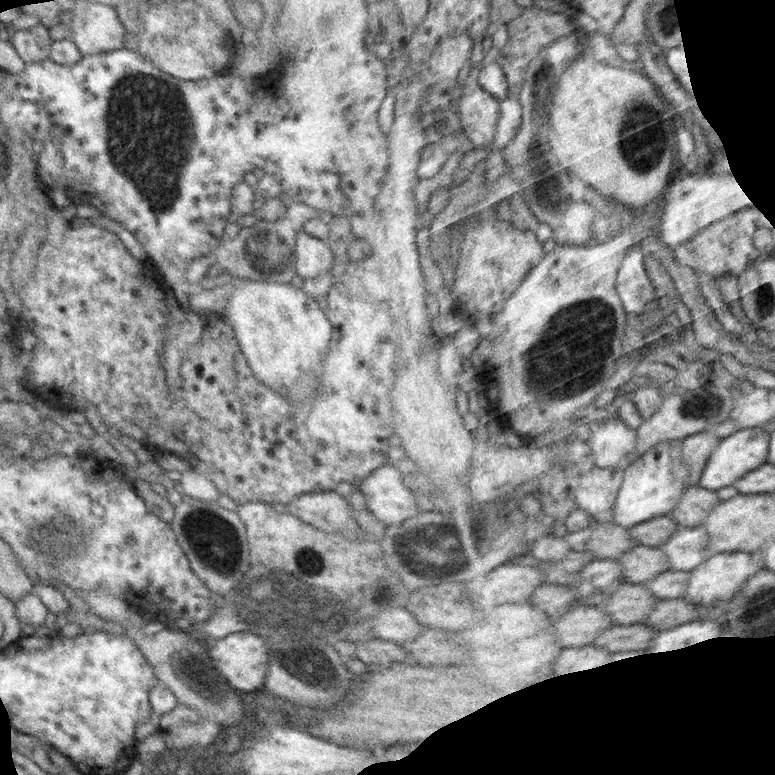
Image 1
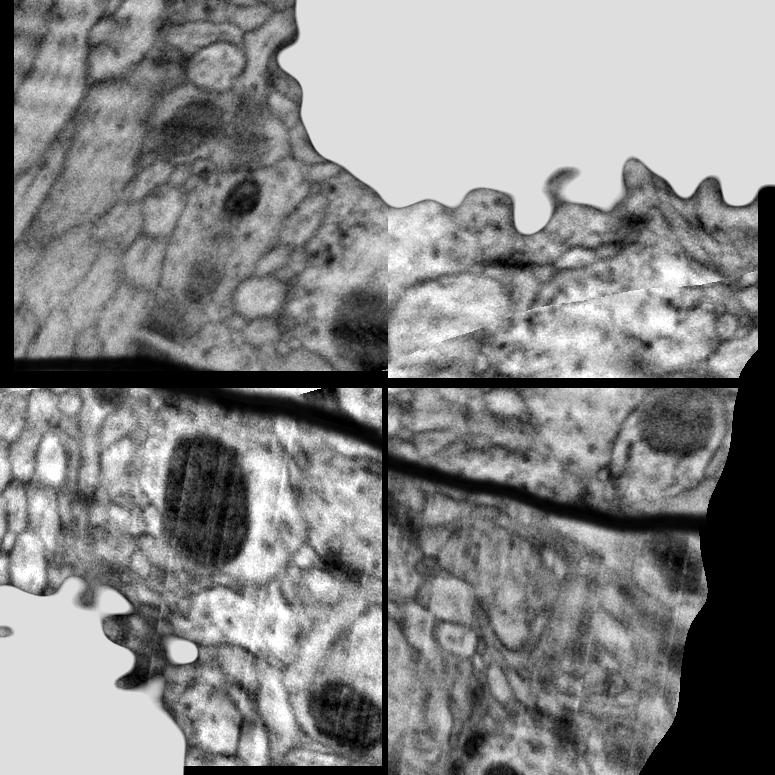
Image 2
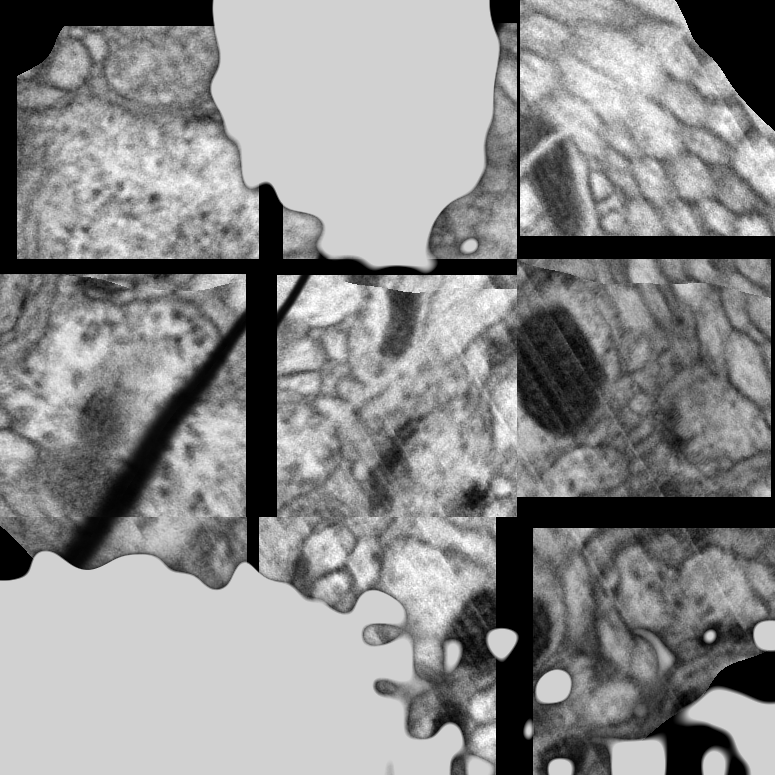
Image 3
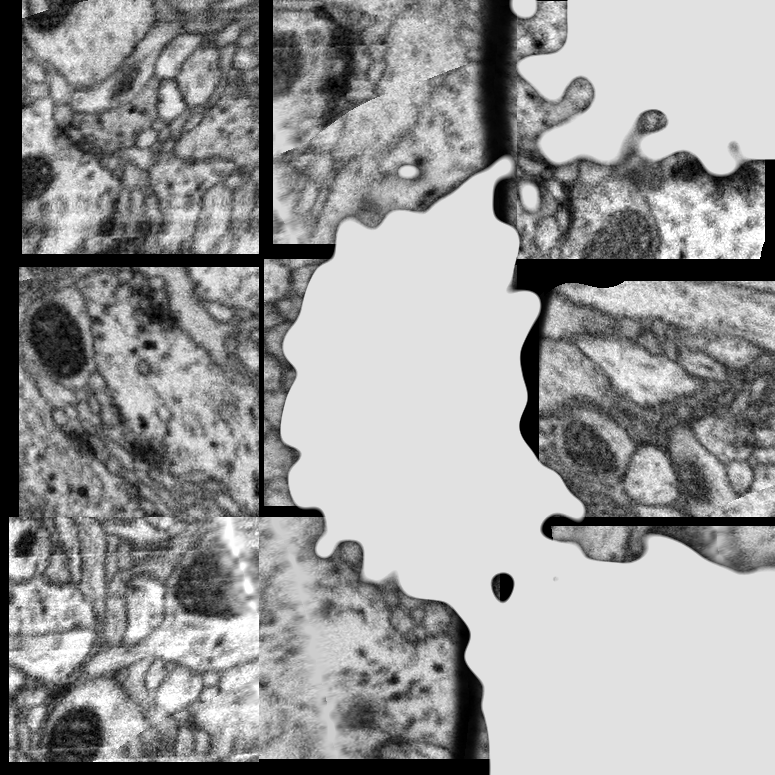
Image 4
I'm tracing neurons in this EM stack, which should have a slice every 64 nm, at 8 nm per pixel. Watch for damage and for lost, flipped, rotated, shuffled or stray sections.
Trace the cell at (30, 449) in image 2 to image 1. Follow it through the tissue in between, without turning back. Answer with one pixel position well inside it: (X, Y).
(656, 532)

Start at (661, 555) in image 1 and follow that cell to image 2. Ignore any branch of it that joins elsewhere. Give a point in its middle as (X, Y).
(8, 420)

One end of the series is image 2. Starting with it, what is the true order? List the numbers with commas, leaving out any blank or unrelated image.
2, 3, 4, 1

